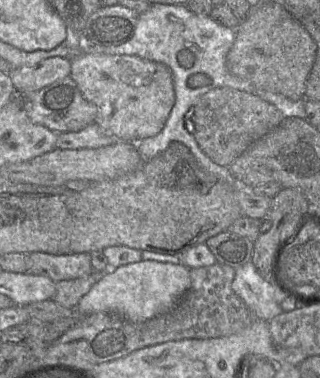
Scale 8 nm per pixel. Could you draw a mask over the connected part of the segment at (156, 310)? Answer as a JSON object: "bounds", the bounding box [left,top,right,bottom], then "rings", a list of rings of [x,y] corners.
{"bounds":[76,260,191,323],"rings":[[[154,260],[110,268],[79,300],[76,311],[80,315],[111,312],[135,323],[165,314],[176,307],[191,286],[190,269],[184,264],[163,263]]]}

